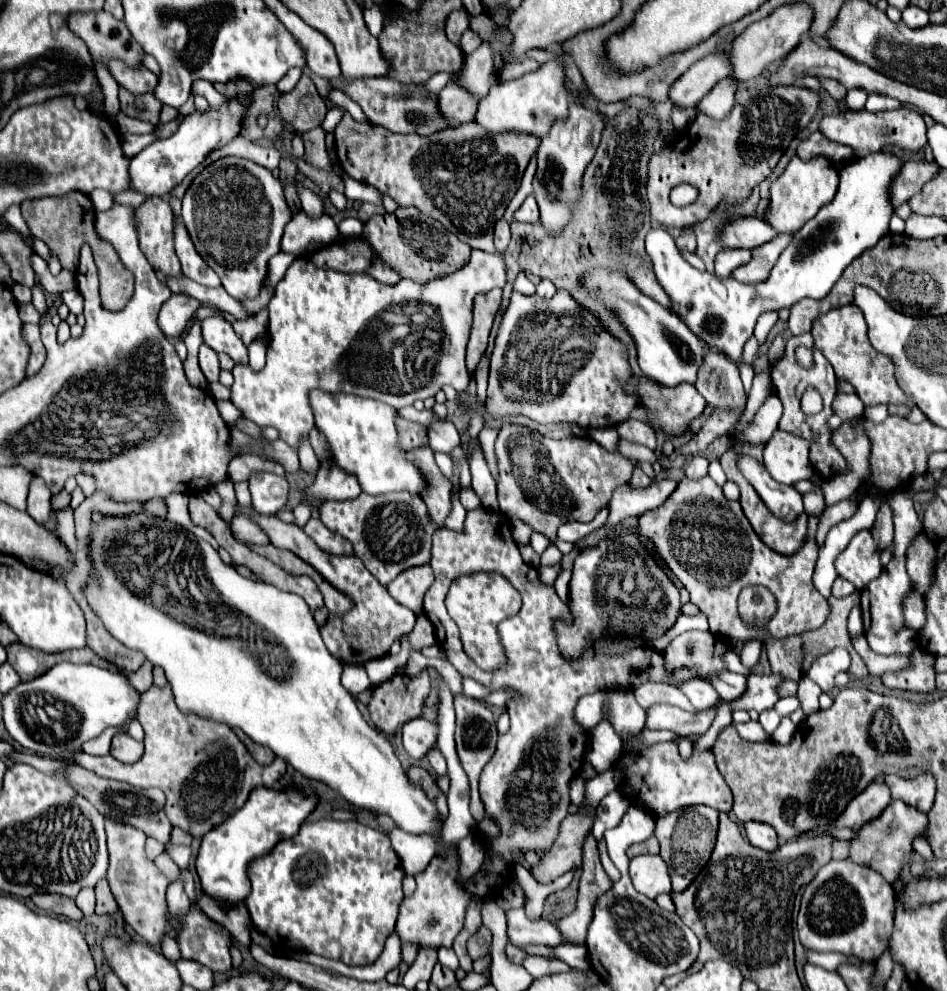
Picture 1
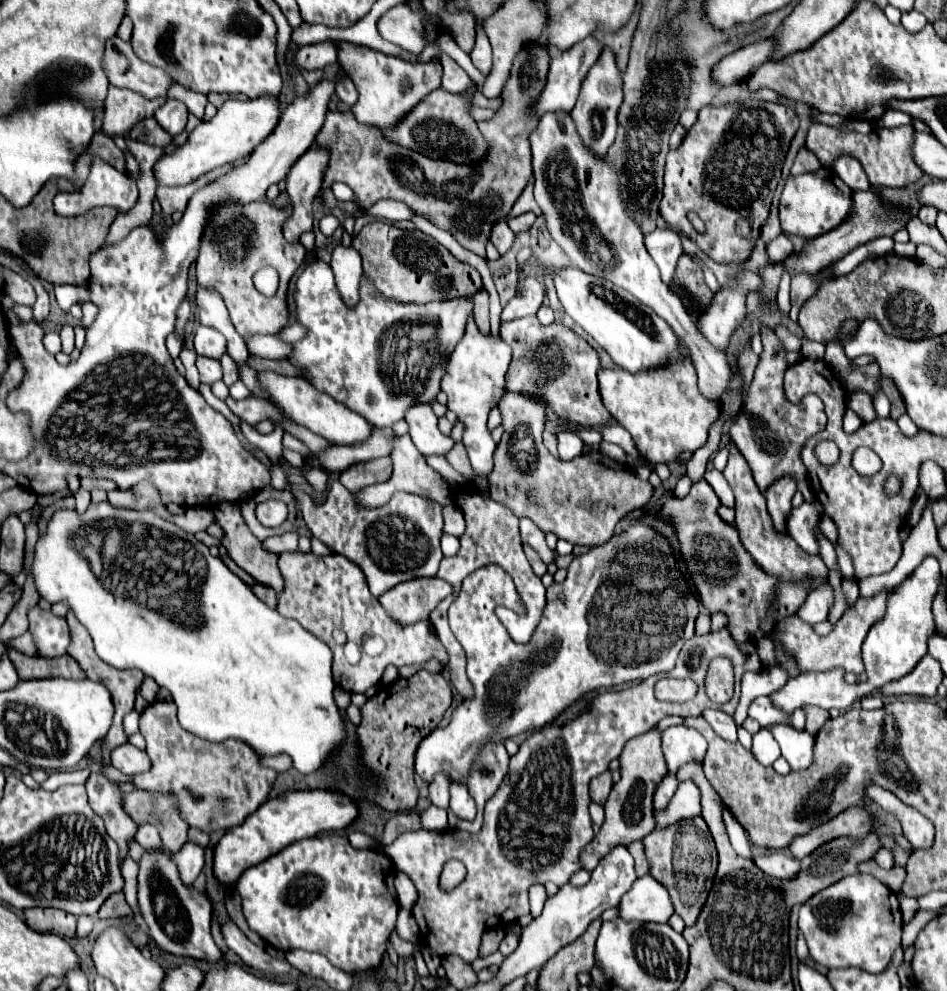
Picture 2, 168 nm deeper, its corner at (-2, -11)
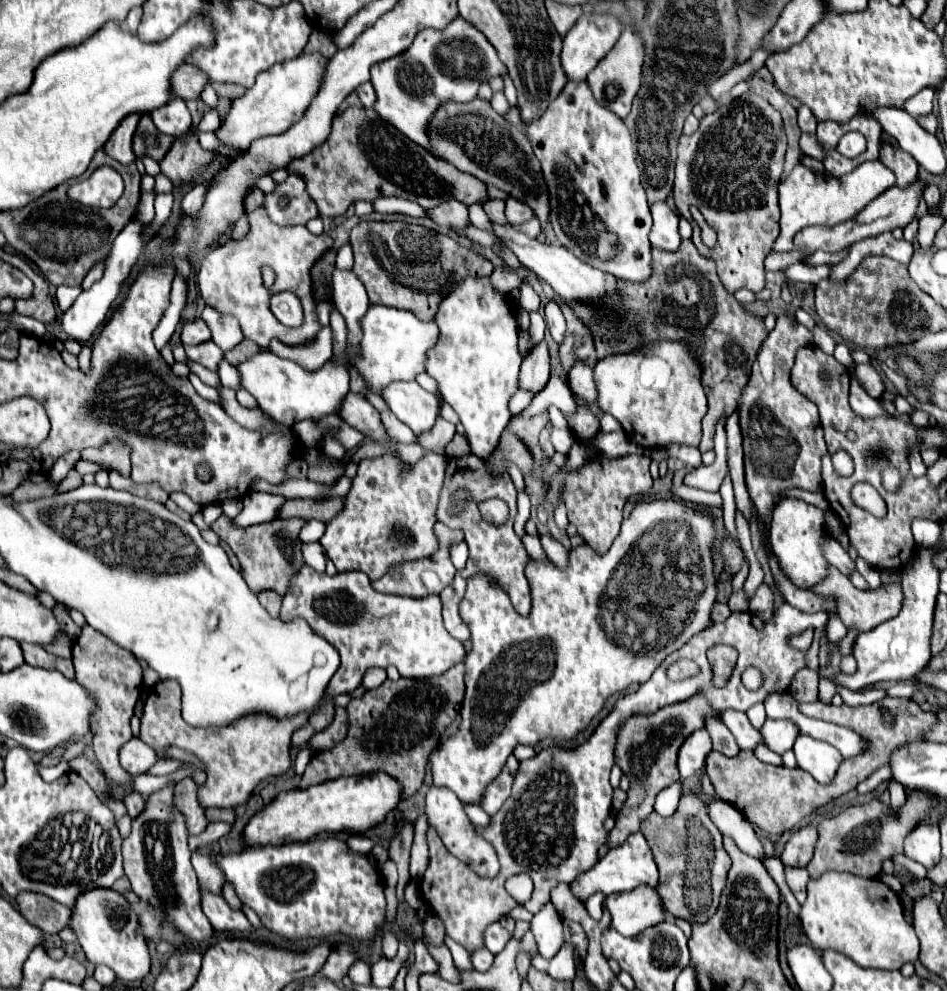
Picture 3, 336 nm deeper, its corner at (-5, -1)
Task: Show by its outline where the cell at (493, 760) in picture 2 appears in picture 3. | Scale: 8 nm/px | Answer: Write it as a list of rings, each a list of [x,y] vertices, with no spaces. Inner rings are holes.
[[[509,756],[501,774],[485,788],[483,792],[483,798],[481,798],[481,808],[493,816],[499,808],[501,808],[501,802],[505,802],[505,798],[509,798],[509,786],[513,782],[513,774],[517,772],[517,758],[515,756]]]

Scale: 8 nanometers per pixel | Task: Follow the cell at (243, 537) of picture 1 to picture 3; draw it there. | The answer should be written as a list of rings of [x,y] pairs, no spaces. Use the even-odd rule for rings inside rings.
[[[307,520],[299,532],[301,542],[317,542],[325,532],[325,524],[319,520]]]

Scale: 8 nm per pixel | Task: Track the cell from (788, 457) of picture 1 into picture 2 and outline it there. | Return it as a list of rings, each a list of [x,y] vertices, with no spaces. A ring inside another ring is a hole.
[[[780,478],[778,484],[774,482],[766,490],[766,502],[768,502],[772,526],[774,526],[774,532],[778,532],[778,534],[788,534],[786,520],[788,520],[790,510],[792,510],[790,500],[792,500],[794,492],[796,492],[796,482],[790,478]]]

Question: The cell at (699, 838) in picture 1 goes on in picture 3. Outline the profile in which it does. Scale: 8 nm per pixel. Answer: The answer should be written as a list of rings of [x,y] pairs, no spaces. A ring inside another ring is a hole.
[[[683,794],[671,818],[663,818],[657,812],[649,814],[641,824],[641,834],[647,838],[659,868],[657,890],[665,902],[665,910],[677,918],[705,922],[717,910],[729,870],[729,854],[723,850],[721,832],[705,812],[705,800],[695,794]]]

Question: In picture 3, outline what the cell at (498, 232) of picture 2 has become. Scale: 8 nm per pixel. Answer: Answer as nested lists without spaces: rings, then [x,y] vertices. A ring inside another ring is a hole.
[[[489,200],[489,202],[485,202],[483,208],[485,208],[487,216],[491,218],[491,222],[507,224],[507,218],[505,218],[505,202],[503,200]]]

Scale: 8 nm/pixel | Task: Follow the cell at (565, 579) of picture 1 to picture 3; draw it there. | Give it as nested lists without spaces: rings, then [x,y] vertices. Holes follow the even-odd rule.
[[[541,536],[541,542],[543,542],[543,548],[549,556],[549,560],[559,566],[559,568],[567,568],[569,566],[569,550],[563,548],[561,542],[553,540],[551,536]]]

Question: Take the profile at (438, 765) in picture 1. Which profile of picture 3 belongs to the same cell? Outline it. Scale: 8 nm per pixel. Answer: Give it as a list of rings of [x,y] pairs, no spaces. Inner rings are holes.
[[[433,784],[429,788],[429,792],[427,792],[425,812],[429,816],[429,824],[441,834],[441,840],[445,840],[445,846],[447,846],[447,850],[453,856],[461,858],[465,864],[469,864],[481,876],[493,876],[493,874],[497,874],[499,862],[497,862],[497,854],[495,854],[493,846],[489,846],[489,842],[485,842],[479,834],[475,834],[475,830],[473,830],[467,814],[463,812],[461,800],[449,788]]]

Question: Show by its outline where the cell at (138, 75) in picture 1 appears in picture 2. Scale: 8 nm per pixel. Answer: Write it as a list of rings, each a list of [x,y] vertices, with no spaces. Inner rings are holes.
[[[109,85],[102,122],[104,136],[126,138],[134,124],[138,124],[144,118],[150,118],[164,102],[166,102],[164,98],[146,100],[138,92],[130,92],[128,89]]]

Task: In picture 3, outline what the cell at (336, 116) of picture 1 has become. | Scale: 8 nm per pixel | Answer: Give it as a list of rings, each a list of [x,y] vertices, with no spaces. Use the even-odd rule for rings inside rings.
[[[289,172],[289,178],[283,184],[277,184],[275,192],[267,194],[263,206],[271,220],[279,226],[307,224],[311,218],[319,216],[319,210],[307,192],[305,178],[297,172]],[[281,198],[287,198],[285,208],[279,208]]]

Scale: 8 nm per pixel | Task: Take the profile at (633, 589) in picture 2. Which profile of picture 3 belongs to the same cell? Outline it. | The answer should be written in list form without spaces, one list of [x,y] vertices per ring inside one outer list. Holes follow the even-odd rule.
[[[653,500],[653,502],[641,502],[633,508],[631,516],[623,520],[621,532],[609,552],[599,554],[587,544],[581,544],[571,550],[571,562],[567,570],[559,570],[553,564],[543,564],[539,560],[529,562],[529,570],[525,570],[529,584],[531,584],[531,594],[533,594],[533,610],[529,616],[519,616],[515,608],[511,606],[509,594],[501,586],[491,586],[491,578],[487,574],[473,574],[467,582],[465,596],[459,604],[459,612],[463,622],[467,624],[471,632],[471,642],[473,648],[465,658],[465,698],[461,704],[461,726],[457,734],[447,738],[445,742],[437,744],[435,750],[429,756],[429,766],[433,774],[433,782],[437,786],[447,786],[453,790],[461,802],[479,802],[485,786],[497,778],[501,772],[501,766],[505,764],[505,758],[513,752],[517,744],[527,744],[535,746],[541,738],[545,736],[561,736],[561,738],[573,738],[579,730],[585,730],[589,722],[593,720],[595,714],[603,708],[605,700],[615,694],[625,690],[631,684],[643,684],[645,680],[651,678],[651,674],[657,670],[657,666],[675,650],[685,646],[685,642],[695,636],[697,632],[705,630],[705,626],[711,626],[711,608],[717,598],[717,586],[715,586],[715,576],[713,576],[713,554],[711,546],[715,542],[715,528],[711,522],[711,516],[707,514],[705,508],[691,508],[683,502],[675,500]]]

